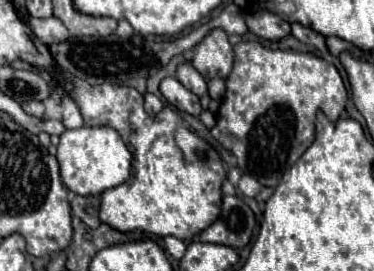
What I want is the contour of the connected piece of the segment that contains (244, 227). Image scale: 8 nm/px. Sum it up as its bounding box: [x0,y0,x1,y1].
[200,195,256,249]

